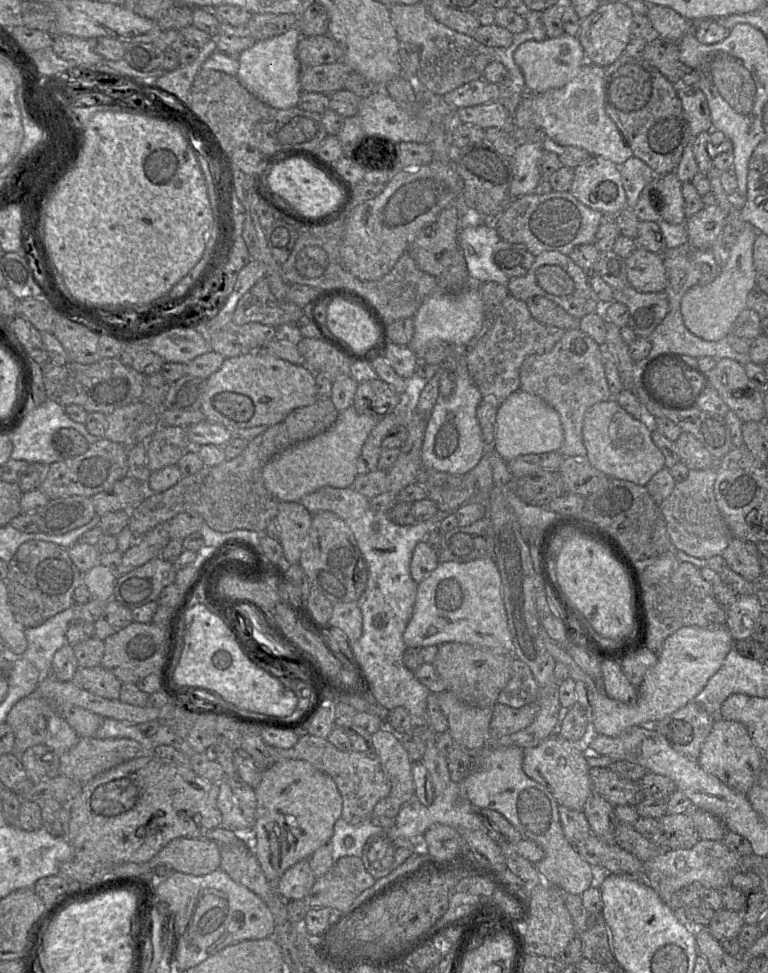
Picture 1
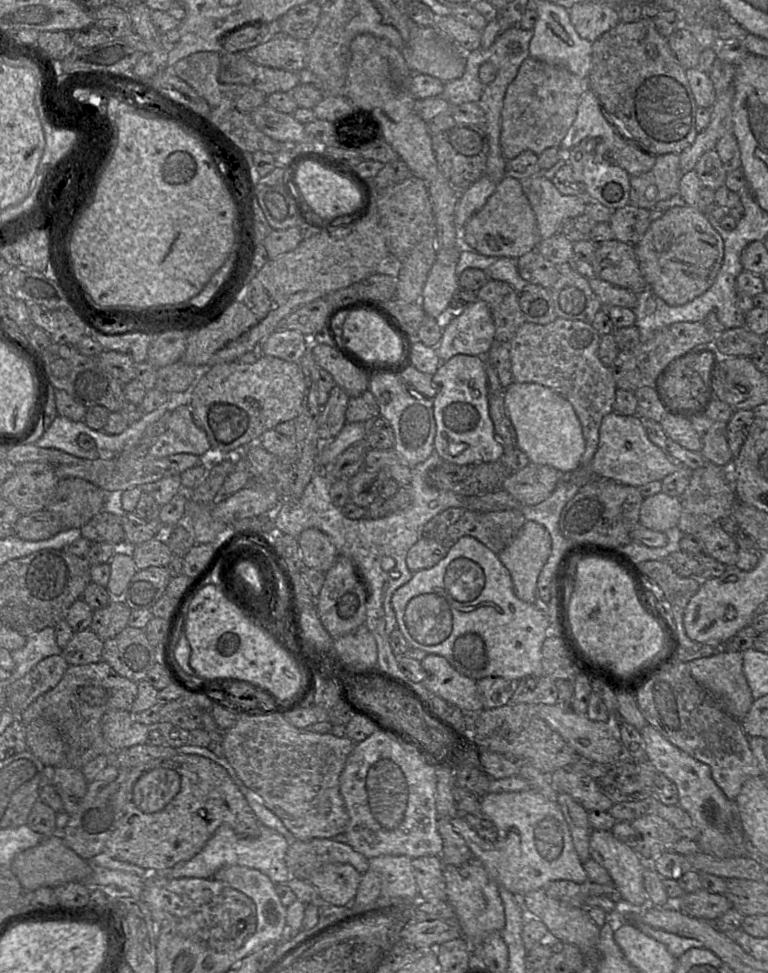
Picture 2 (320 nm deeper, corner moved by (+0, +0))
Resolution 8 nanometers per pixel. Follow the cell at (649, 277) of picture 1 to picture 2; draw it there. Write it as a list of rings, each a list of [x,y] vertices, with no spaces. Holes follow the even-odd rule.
[[[612,239],[597,243],[594,254],[597,276],[639,294],[647,287],[635,246]]]

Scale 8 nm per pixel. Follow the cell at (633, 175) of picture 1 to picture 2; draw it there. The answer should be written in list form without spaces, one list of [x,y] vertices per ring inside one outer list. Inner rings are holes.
[[[679,154],[656,156],[656,162],[649,171],[631,176],[629,204],[653,209],[659,201],[679,194],[682,175]]]

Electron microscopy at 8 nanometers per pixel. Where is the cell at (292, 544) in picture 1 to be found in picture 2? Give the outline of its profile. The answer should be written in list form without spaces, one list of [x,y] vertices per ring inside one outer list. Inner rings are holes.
[[[317,528],[305,529],[297,537],[297,540],[304,568],[326,572],[339,555],[328,536]]]

